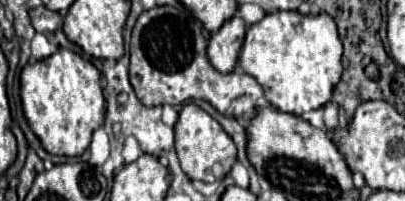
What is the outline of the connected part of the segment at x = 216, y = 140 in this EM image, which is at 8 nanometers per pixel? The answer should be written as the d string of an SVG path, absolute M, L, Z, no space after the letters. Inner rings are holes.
M185 104L179 112L179 120L175 124L175 150L181 162L183 172L191 180L205 180L209 182L209 174L213 164L221 164L225 172L229 172L231 164L237 160L237 148L233 140L227 136L227 132L221 128L217 120L213 120L205 110L201 110L197 104Z

